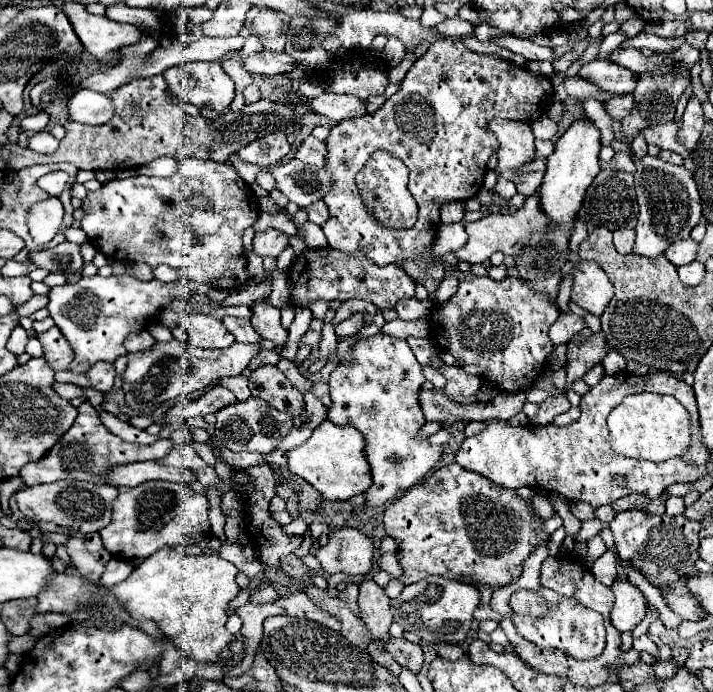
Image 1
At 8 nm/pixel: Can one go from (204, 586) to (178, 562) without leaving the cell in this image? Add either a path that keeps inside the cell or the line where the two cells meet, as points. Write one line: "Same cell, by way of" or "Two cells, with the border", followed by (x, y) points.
Same cell, by way of (180, 571)

